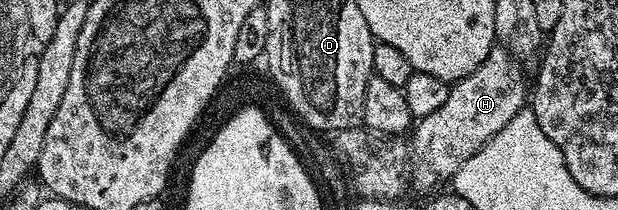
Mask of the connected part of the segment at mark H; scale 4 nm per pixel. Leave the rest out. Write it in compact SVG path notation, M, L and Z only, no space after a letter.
M495 46L475 72L451 87L440 110L432 110L432 114L417 121L412 132L414 141L411 139L408 144L408 180L412 188L430 194L441 180L453 181L460 166L464 166L464 162L479 152L500 129L508 126L517 112L527 107L528 82L526 86L522 71L523 65L505 48Z

